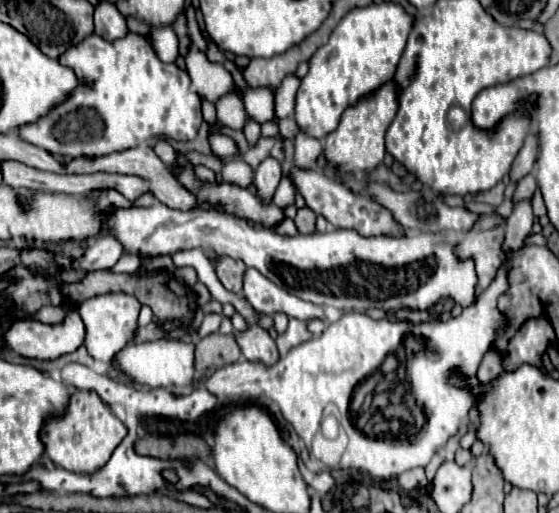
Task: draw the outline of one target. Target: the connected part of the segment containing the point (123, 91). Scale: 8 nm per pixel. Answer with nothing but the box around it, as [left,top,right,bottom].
[19,33,203,157]

